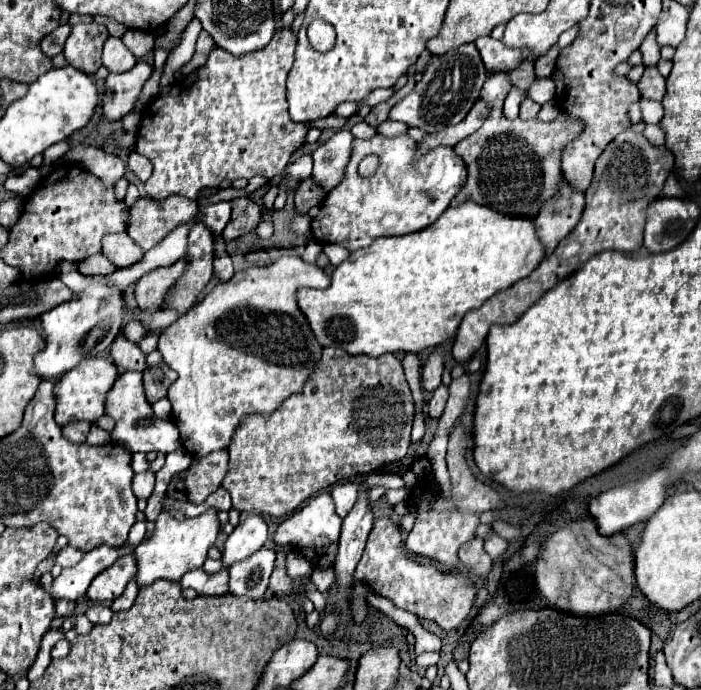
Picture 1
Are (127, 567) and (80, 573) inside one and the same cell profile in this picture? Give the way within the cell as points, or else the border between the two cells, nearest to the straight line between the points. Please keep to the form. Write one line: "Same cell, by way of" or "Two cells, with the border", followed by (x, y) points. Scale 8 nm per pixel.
Two cells, with the border (86, 596), (91, 582), (103, 570), (112, 566), (121, 556), (133, 552)

